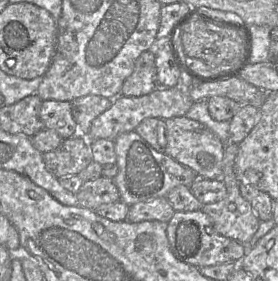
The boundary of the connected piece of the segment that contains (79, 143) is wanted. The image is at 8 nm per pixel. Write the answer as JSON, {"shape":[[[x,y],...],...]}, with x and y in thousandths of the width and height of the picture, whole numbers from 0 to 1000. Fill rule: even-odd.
{"shape":[[[291,477],[227,495],[209,527],[155,548],[155,569],[209,637],[284,623],[335,573],[324,502]]]}

